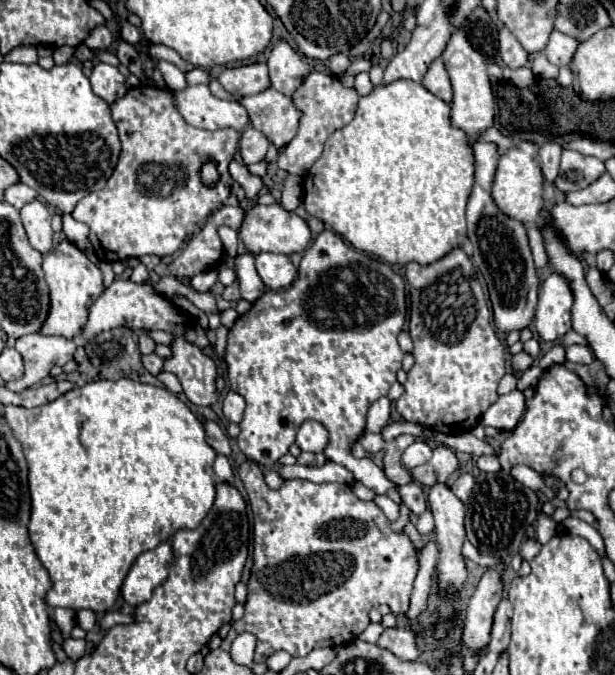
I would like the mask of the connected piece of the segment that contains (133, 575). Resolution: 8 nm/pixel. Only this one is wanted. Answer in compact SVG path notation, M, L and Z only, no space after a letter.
M161 541L155 549L145 551L133 563L129 575L123 581L123 597L131 605L139 605L147 601L157 585L167 579L167 565L173 557L171 541Z

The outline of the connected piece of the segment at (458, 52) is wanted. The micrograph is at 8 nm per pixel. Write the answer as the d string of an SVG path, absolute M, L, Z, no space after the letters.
M459 27L445 47L443 61L445 61L445 69L449 71L451 85L453 85L451 125L461 129L471 141L477 141L493 125L493 117L495 117L495 101L493 101L491 83L487 79L485 59L479 51L471 47L471 43L465 37L465 31Z

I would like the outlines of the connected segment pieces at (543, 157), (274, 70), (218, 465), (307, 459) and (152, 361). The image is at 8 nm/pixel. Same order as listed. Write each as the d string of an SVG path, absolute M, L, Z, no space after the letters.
M548 141L539 147L539 161L545 177L549 181L555 181L559 173L559 161L561 161L561 151L563 147L556 141Z
M279 39L273 45L267 65L271 87L285 95L293 95L295 89L303 83L305 75L309 73L309 63L305 63L285 39Z
M217 455L215 465L213 465L213 471L215 471L215 479L217 481L233 483L233 471L231 471L231 465L229 465L229 461L227 461L225 455Z
M299 453L299 457L297 457L297 463L299 465L315 465L315 467L321 467L323 463L325 463L327 459L325 459L325 455L323 453Z
M143 355L143 365L151 375L159 375L163 371L163 359L159 355Z

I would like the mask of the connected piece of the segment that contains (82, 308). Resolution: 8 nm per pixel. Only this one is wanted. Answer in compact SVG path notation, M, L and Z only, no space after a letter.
M65 239L51 253L47 253L43 271L51 291L51 311L45 325L41 327L41 333L73 337L81 331L81 325L85 325L89 305L93 305L93 301L105 291L101 269L95 263L91 263L75 243Z

